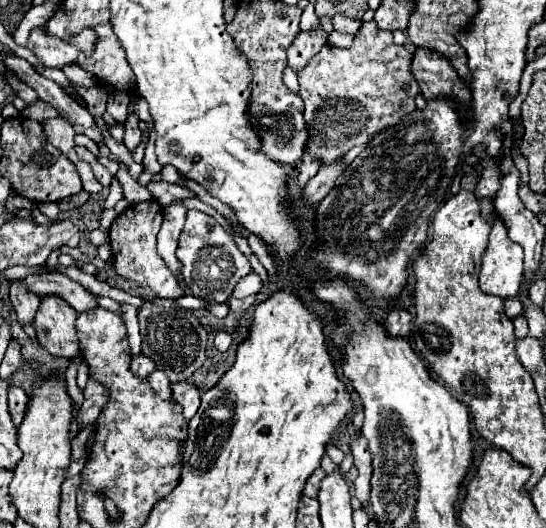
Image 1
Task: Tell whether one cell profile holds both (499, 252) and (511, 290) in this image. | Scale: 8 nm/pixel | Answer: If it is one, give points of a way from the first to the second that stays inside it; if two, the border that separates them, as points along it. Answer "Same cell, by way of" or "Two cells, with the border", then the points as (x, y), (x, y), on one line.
Same cell, by way of (507, 271)

